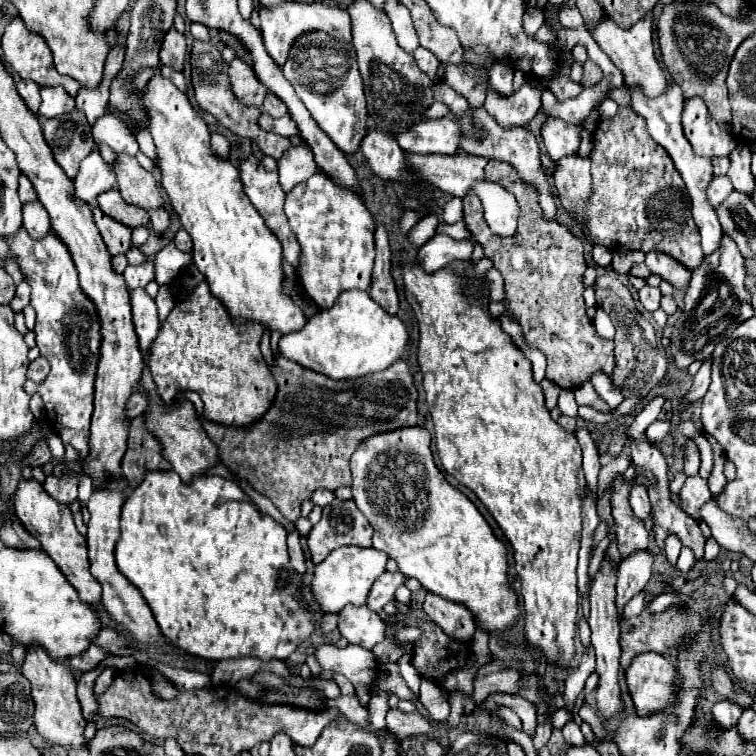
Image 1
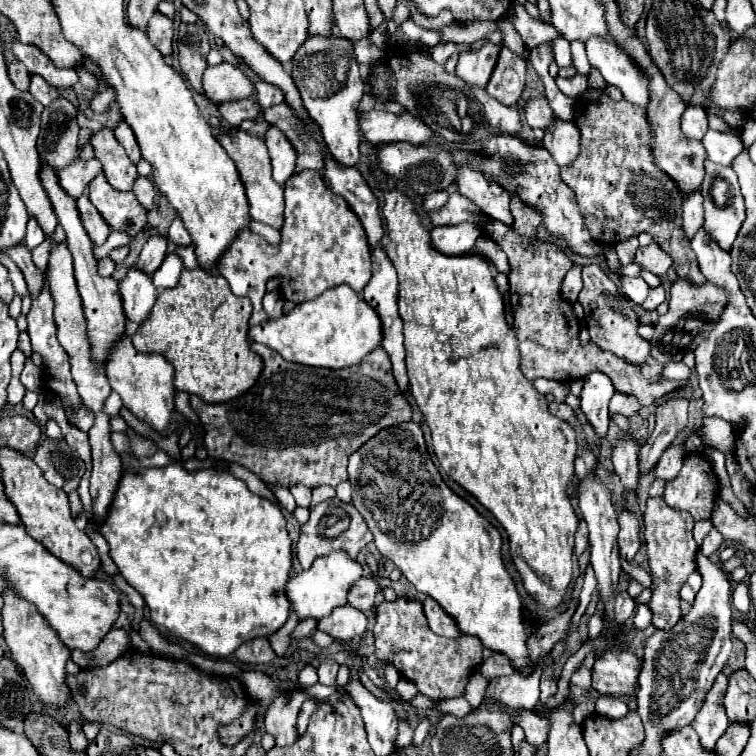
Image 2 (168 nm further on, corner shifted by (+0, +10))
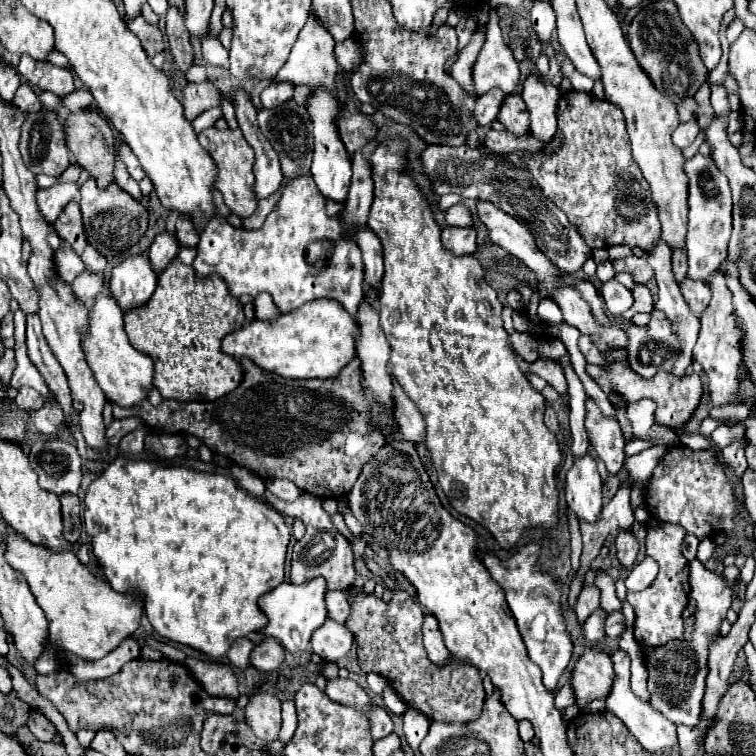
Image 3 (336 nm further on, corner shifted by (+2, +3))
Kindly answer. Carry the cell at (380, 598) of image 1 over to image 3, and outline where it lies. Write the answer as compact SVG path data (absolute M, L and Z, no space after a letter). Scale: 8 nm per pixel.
M328 591L326 593L326 605L328 605L328 617L338 621L338 623L346 623L348 615L350 615L350 593L344 591Z

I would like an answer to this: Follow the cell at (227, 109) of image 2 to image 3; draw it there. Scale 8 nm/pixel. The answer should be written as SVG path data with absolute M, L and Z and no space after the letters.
M212 107L212 109L204 111L200 117L196 117L196 119L192 121L192 125L194 125L196 133L200 133L200 131L204 131L204 129L208 129L208 127L214 127L214 123L216 123L218 119L222 119L222 117L224 117L224 115L222 115L222 109L220 109L220 107Z

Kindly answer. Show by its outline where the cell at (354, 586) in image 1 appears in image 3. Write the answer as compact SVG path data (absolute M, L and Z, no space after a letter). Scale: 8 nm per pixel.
M316 577L316 579L306 581L302 585L294 585L290 581L284 581L276 589L272 589L270 593L262 595L258 605L266 613L268 625L258 635L254 635L252 641L260 643L260 639L266 635L266 637L276 637L286 647L286 651L290 651L290 653L304 651L308 647L308 641L310 641L312 633L318 627L322 627L322 623L328 617L326 591L328 591L326 581L322 577Z

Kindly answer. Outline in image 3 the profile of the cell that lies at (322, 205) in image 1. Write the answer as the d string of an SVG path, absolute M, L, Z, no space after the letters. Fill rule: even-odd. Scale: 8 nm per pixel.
M310 175L294 179L282 193L282 199L278 201L278 207L266 217L262 229L258 231L244 231L236 229L226 219L212 219L208 227L204 229L200 243L196 247L196 259L192 263L198 277L208 277L212 273L218 273L226 285L230 295L258 295L262 291L268 291L276 303L276 307L282 313L294 311L302 307L304 303L320 297L330 297L340 301L350 315L356 315L360 301L364 299L364 263L360 255L360 247L352 239L352 235L346 235L346 227L342 227L342 217L328 217L324 199L314 187L314 179ZM316 241L332 241L322 251L314 251Z

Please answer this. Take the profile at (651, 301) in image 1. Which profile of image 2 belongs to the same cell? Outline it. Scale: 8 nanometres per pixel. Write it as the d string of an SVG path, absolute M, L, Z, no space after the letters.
M620 278L620 294L634 302L634 304L642 304L648 296L648 284L642 278Z

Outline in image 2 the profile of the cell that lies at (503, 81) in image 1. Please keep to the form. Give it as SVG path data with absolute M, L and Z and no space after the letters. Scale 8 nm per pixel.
M502 46L498 64L486 86L488 94L500 100L500 104L514 106L524 90L524 70L526 70L524 58L516 56L506 46Z

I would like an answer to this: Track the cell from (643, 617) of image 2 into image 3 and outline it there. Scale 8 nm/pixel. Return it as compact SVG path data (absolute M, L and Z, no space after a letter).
M618 649L618 651L612 653L612 661L614 661L616 679L614 679L614 687L612 687L610 695L606 697L606 709L624 721L624 725L630 729L630 733L640 741L640 745L646 751L650 751L650 753L662 753L662 751L668 751L668 749L676 747L676 743L678 743L676 725L670 723L664 715L660 715L656 709L652 709L646 701L640 701L630 691L630 657L628 657L628 653L622 651L622 649Z

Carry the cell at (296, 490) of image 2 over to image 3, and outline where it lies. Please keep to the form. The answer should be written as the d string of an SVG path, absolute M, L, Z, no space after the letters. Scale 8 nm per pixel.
M276 479L276 481L268 481L266 483L268 491L274 493L280 499L298 499L302 495L302 491L298 487L294 487L294 483L284 481L284 479Z

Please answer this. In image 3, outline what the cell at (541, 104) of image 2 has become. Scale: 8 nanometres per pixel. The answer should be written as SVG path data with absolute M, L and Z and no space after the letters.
M508 95L504 99L504 105L498 113L498 121L508 127L514 135L526 137L530 133L530 115L526 111L526 103L522 103L520 95Z

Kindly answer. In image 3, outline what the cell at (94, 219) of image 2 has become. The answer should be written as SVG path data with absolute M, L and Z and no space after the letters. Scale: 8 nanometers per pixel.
M76 201L68 203L64 207L64 211L60 213L60 217L54 221L54 229L56 233L68 241L72 245L72 249L80 255L86 247L86 233L84 233L84 223L82 223L82 213L80 213L80 205Z

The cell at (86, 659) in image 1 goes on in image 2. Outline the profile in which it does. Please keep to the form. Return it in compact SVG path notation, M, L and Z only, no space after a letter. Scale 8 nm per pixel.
M122 628L110 630L108 636L104 636L104 640L100 642L100 646L92 652L80 652L80 650L72 650L72 660L84 670L84 668L104 668L108 664L112 664L118 656L122 656L130 646L128 634Z

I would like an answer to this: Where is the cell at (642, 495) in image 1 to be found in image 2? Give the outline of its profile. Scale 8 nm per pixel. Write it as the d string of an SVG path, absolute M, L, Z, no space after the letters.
M630 436L612 444L612 464L624 488L628 492L636 492L638 488L638 450Z

